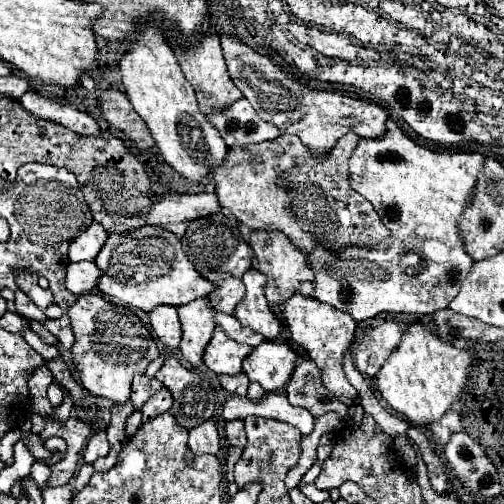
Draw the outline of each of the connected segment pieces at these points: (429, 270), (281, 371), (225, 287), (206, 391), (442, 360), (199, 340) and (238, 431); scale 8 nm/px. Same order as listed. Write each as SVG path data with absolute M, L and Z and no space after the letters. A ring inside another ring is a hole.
M387 120L385 126L387 132L381 138L359 138L357 150L349 160L349 184L373 204L381 222L391 230L389 240L383 240L377 246L363 246L363 250L359 246L347 246L343 252L335 254L327 248L315 248L307 254L307 264L315 274L315 294L327 294L327 304L345 306L343 310L347 310L355 322L373 318L381 312L427 316L443 310L457 296L473 264L471 256L463 250L457 220L465 208L469 192L477 182L485 156L479 152L433 152L415 144L393 120ZM409 248L423 248L419 266L412 264L412 257L408 256L410 253L405 253L409 252Z
M283 340L261 342L243 362L243 372L251 382L261 384L267 392L283 388L295 368L297 354Z
M205 272L203 276L209 278L209 282L213 282L215 286L215 290L207 296L211 306L219 312L233 314L235 306L245 298L245 284L241 282L241 278L227 276L221 272Z
M165 358L155 378L171 390L175 402L169 412L183 428L193 428L213 416L215 394L211 384L197 372L181 366L177 358Z
M421 322L409 324L403 332L401 344L393 350L389 360L377 372L377 388L403 418L411 424L425 426L439 420L459 398L471 366L467 350L459 350L449 342L443 342L435 332Z
M205 298L179 306L177 312L181 320L181 330L183 330L179 350L189 364L193 366L201 364L203 350L209 344L209 338L213 336L213 328L215 328L213 312Z
M241 420L225 422L225 436L227 436L231 446L245 448L245 430L243 430L243 422Z

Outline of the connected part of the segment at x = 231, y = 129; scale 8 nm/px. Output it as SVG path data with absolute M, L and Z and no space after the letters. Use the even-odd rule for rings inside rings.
M245 98L233 102L229 108L225 108L225 112L211 112L209 122L219 130L227 146L257 144L279 136L275 126L259 120L257 112Z

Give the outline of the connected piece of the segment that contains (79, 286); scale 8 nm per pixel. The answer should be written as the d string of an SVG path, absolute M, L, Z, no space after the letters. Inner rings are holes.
M93 262L69 264L67 276L65 276L65 286L67 286L69 292L81 296L81 294L95 290L99 278L101 278L101 270Z

